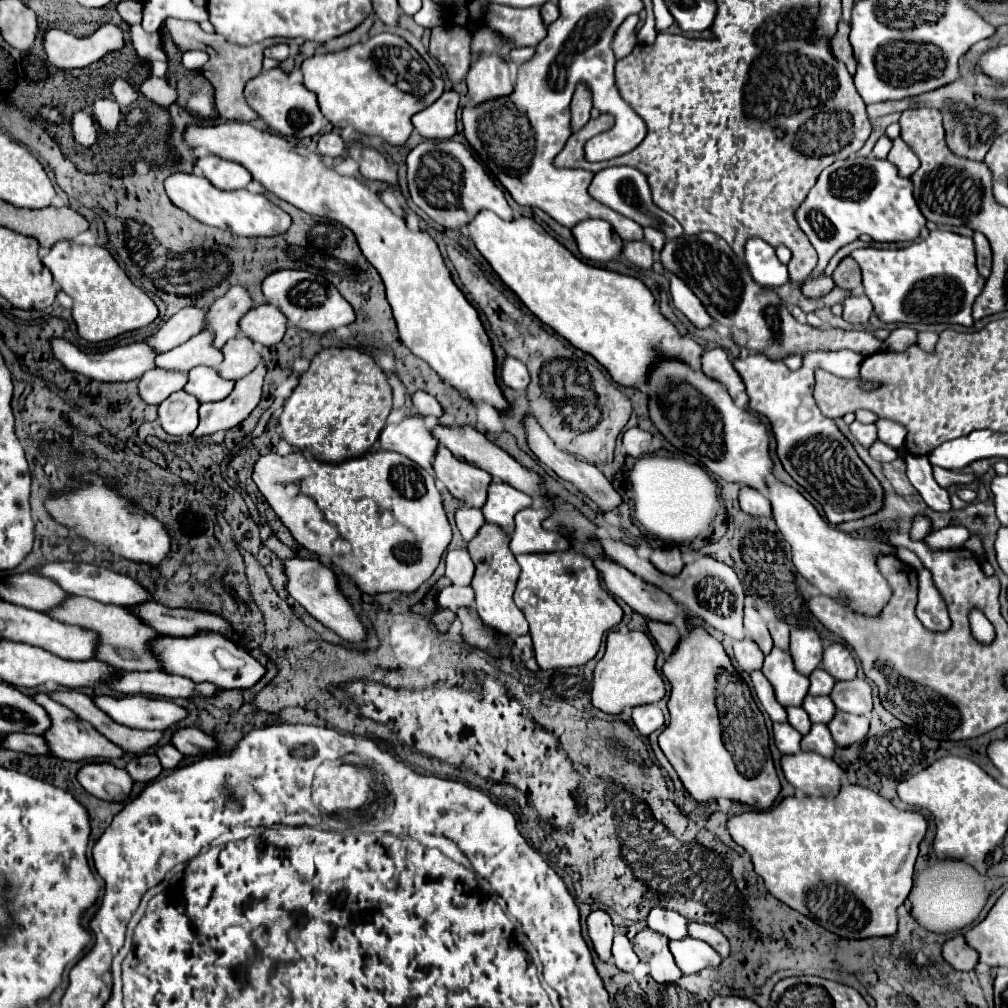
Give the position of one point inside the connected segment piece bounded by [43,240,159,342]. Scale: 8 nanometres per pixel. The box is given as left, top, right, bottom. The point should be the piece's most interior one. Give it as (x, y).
(106, 303)

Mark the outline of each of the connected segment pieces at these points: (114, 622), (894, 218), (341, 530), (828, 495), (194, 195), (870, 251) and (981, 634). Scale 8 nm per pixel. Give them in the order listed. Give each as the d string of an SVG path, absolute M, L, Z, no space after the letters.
M69 596L69 600L65 600L61 608L55 608L53 612L49 612L49 616L53 616L55 620L61 620L63 624L75 624L79 628L93 630L99 636L97 640L99 650L95 652L95 660L105 660L105 664L113 664L115 668L121 668L121 670L161 670L153 654L149 652L149 642L157 636L157 632L145 626L127 608L103 604L91 598Z
M849 156L827 166L797 208L795 218L819 254L819 264L811 278L823 274L831 256L861 234L869 234L877 242L915 240L925 226L925 216L913 198L913 182L901 178L897 168L887 160L859 156Z
M291 452L287 456L279 456L279 454L267 454L261 456L255 464L253 470L253 480L257 484L257 488L261 490L261 494L265 496L265 500L271 504L271 508L275 510L275 514L279 516L279 520L291 530L293 538L305 546L307 550L315 552L317 556L329 556L331 564L334 567L341 567L341 570L351 576L351 580L359 586L359 590L363 590L365 594L379 594L379 592L415 592L437 568L441 554L445 552L445 548L451 542L451 526L447 522L443 504L441 504L441 494L435 488L435 480L413 460L409 460L407 456L401 456L397 452L369 452L363 458L353 458L353 460L345 460L341 464L327 464L327 462L319 462L319 460L307 460L301 452Z
M853 350L805 352L805 362L799 370L789 370L781 360L769 360L765 354L749 354L747 358L733 360L735 370L747 386L751 410L767 416L771 422L783 468L821 504L833 526L869 516L883 506L881 484L835 422L821 414L813 397L815 368L831 368L831 372L839 372L841 378L857 378L861 360L863 358Z
M175 172L171 174L165 182L165 192L169 200L185 210L189 216L197 218L203 224L215 226L215 228L229 228L237 236L275 236L283 234L285 228L291 226L289 214L285 214L279 206L269 202L263 194L254 192L243 192L243 190L219 190L215 188L207 178L195 176L195 174L185 174L185 172Z
M935 230L925 240L907 248L867 247L853 251L851 257L861 266L865 294L879 320L889 324L973 324L971 306L985 286L985 280L975 268L973 238Z
M979 610L971 612L971 630L979 642L991 642L993 640L993 626L989 624L989 620Z

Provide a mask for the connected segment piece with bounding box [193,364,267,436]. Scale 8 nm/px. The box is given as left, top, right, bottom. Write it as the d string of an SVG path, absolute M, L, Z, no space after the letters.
M259 364L253 372L235 382L233 392L221 402L205 402L199 408L199 426L195 436L213 434L217 430L229 430L241 424L261 400L261 386L265 378L265 364Z

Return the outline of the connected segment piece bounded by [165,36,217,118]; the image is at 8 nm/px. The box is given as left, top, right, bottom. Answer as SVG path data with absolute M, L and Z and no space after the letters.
M165 38L165 54L169 58L169 70L167 80L177 88L179 98L177 102L191 110L197 116L203 118L215 118L215 104L213 104L213 86L207 82L207 78L201 72L185 70L181 66L181 50L175 46L175 42Z

